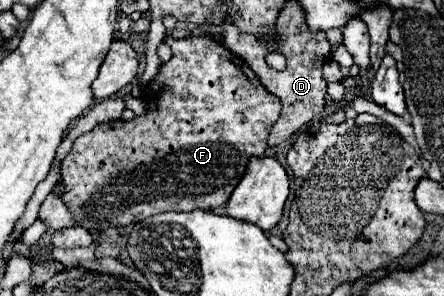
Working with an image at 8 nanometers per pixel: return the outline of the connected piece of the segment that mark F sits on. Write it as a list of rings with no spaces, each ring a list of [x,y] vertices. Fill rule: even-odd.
[[[168,37],[168,41],[174,55],[160,67],[160,73],[148,85],[148,93],[142,97],[148,107],[146,115],[132,121],[96,125],[76,139],[62,163],[62,183],[66,185],[62,201],[76,223],[92,233],[132,225],[164,211],[184,213],[224,207],[240,183],[250,157],[262,157],[268,147],[266,139],[280,115],[282,103],[262,87],[254,71],[210,37]]]

